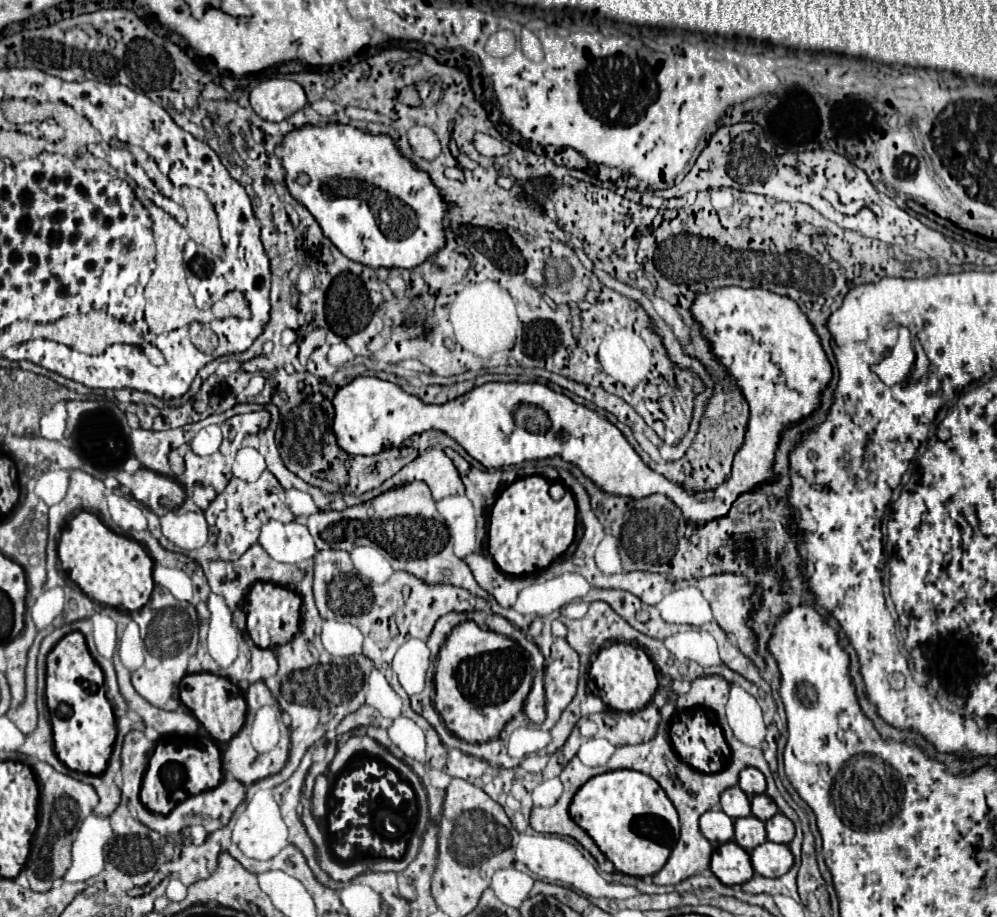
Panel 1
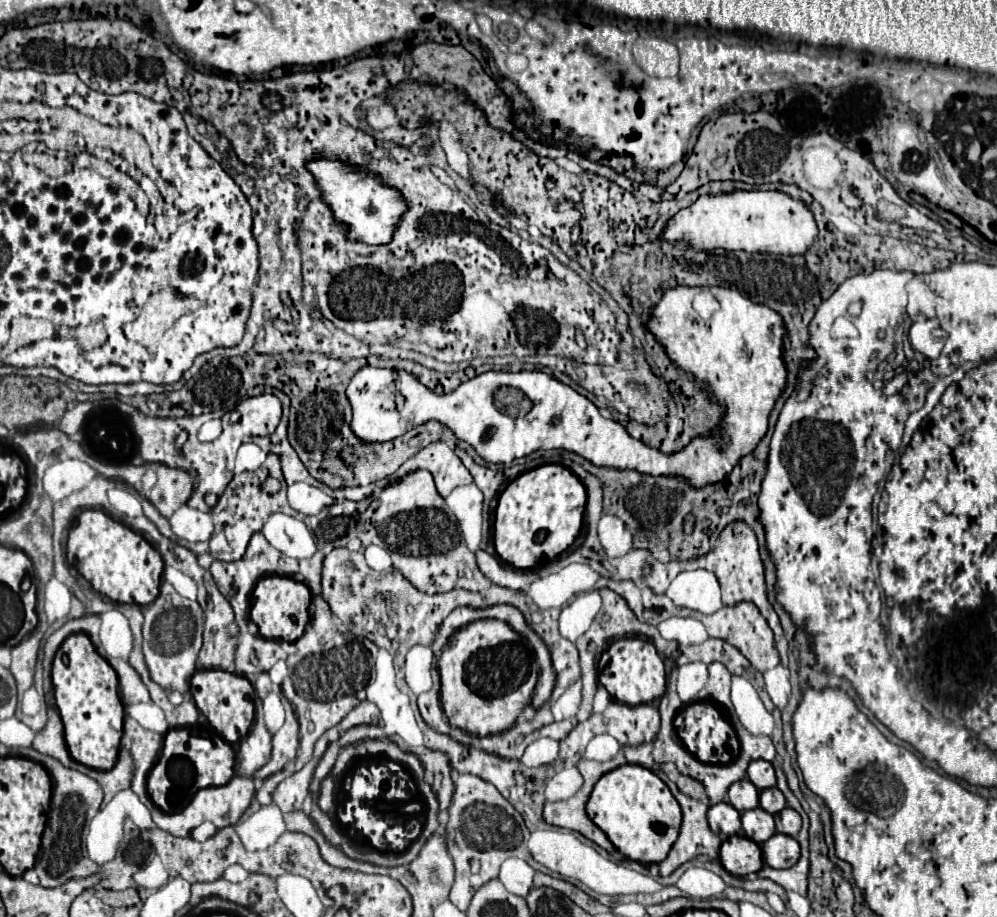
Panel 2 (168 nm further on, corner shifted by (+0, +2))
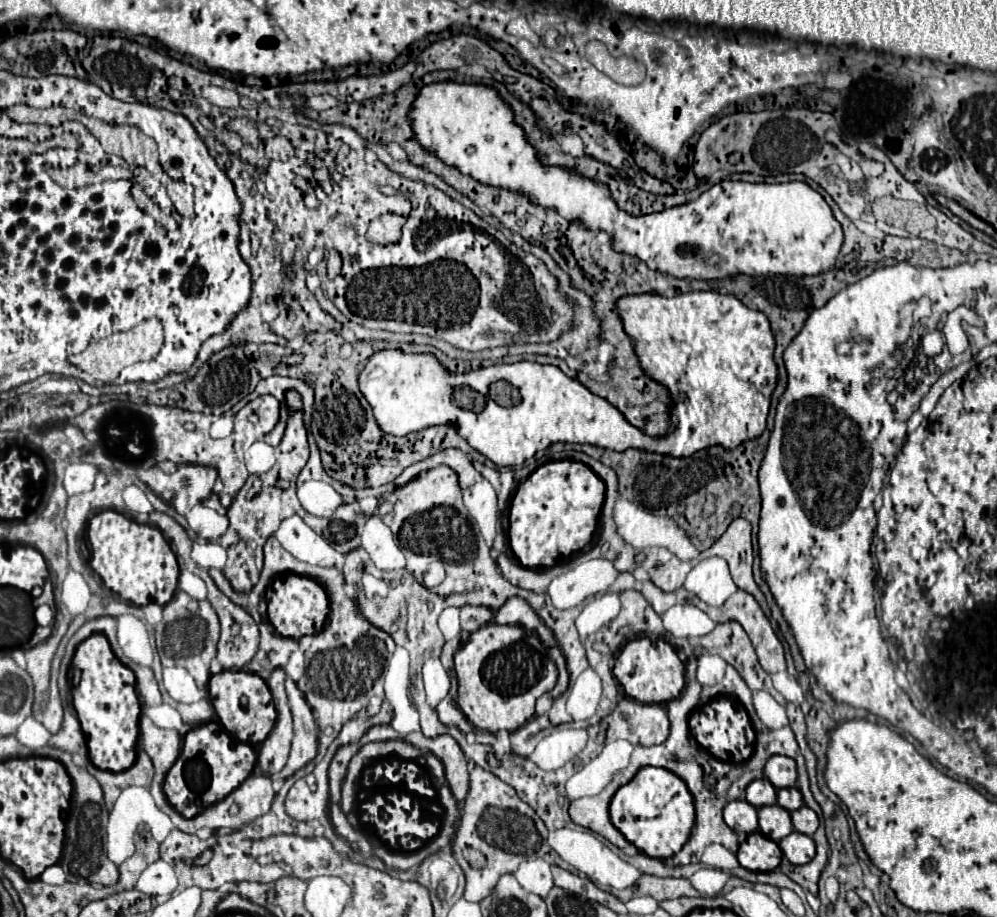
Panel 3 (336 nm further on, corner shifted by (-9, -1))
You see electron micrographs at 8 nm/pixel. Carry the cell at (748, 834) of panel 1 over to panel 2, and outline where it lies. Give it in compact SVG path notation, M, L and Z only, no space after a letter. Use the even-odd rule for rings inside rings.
M760 808L748 810L742 814L742 830L746 838L750 838L756 844L762 844L776 832L774 816Z

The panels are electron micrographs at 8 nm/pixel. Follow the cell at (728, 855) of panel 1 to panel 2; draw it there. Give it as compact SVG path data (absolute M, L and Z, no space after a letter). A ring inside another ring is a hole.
M734 834L722 842L718 860L734 876L756 874L764 866L760 846L752 840L748 840L746 836L738 836L738 834Z

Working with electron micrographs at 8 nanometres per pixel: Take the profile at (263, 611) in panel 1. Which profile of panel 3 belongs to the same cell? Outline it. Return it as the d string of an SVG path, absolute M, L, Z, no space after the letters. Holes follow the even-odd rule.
M289 573L273 581L267 617L275 627L275 631L281 633L283 637L299 639L303 635L317 635L321 633L327 615L329 615L329 597L315 579Z

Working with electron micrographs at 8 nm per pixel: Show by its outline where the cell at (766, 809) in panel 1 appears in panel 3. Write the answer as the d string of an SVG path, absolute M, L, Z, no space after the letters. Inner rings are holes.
M787 787L787 789L781 789L777 793L777 805L789 809L789 811L795 811L803 805L803 795L797 787Z

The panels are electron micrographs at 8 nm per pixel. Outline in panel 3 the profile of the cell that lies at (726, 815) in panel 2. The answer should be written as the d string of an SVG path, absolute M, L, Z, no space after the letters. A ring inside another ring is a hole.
M743 799L727 803L725 811L723 811L723 817L725 817L725 823L739 835L753 833L759 827L757 809L751 803L743 801Z

